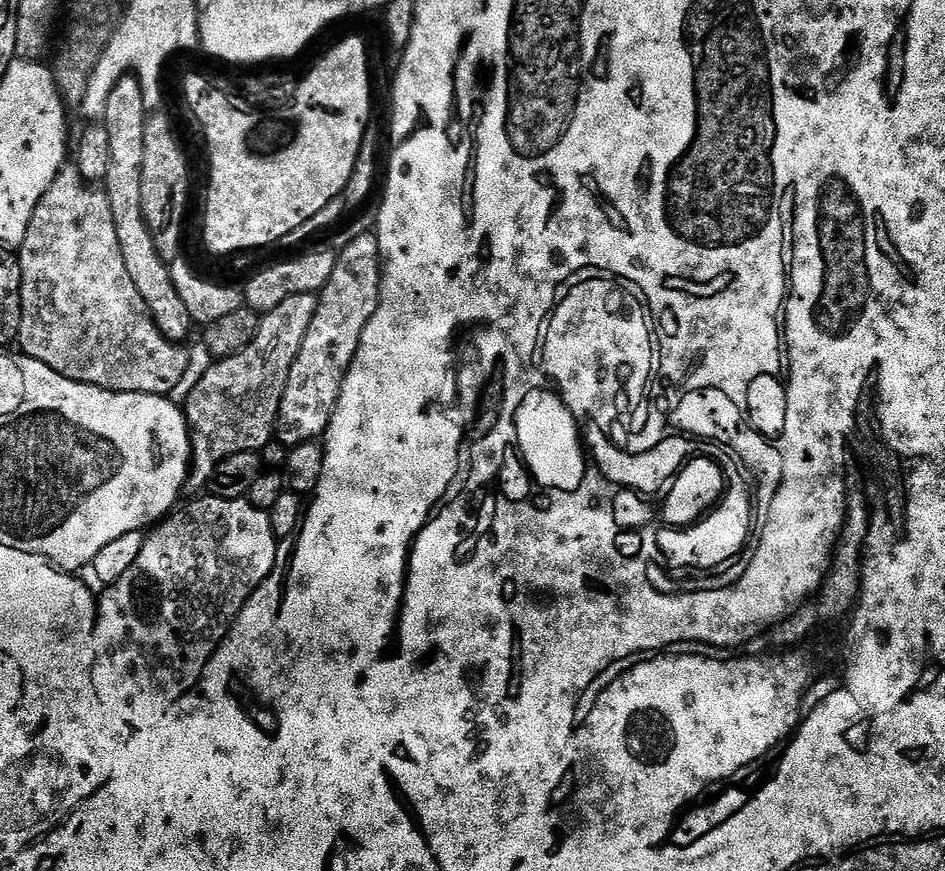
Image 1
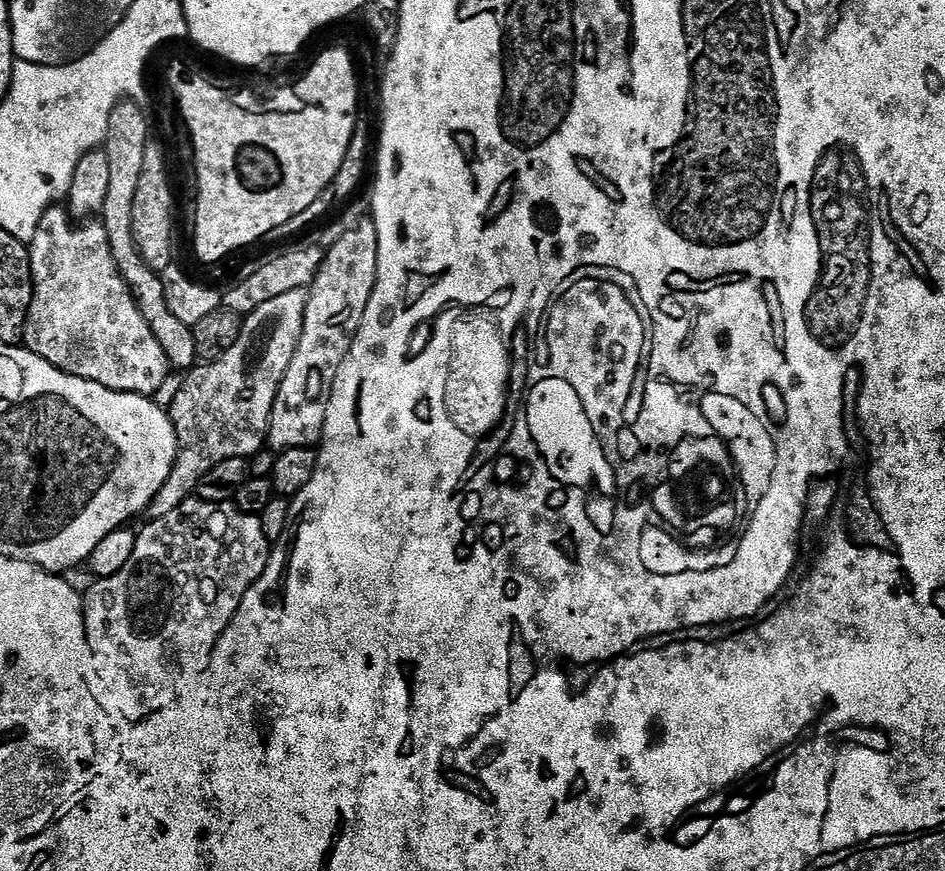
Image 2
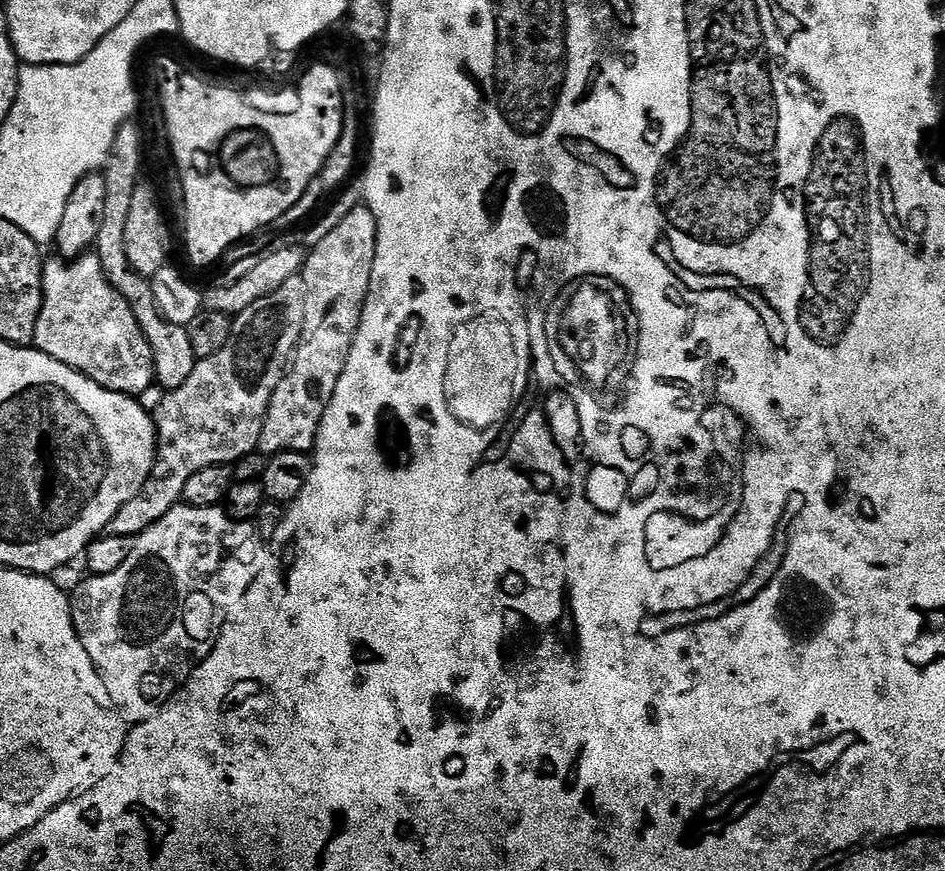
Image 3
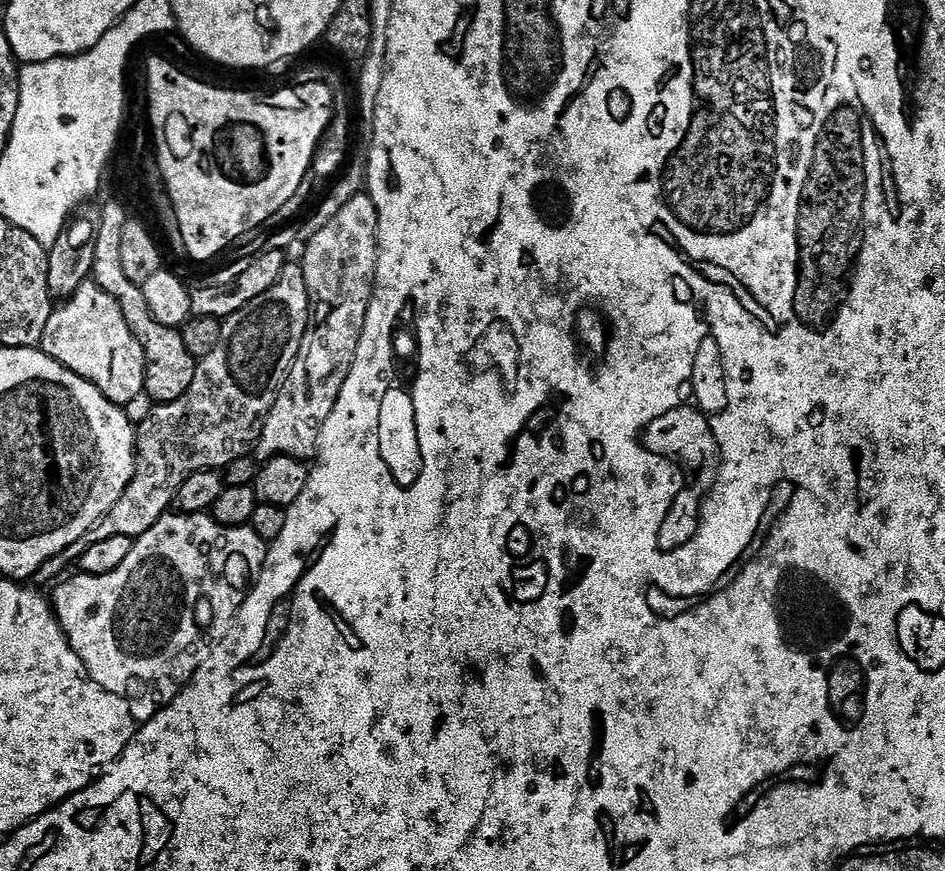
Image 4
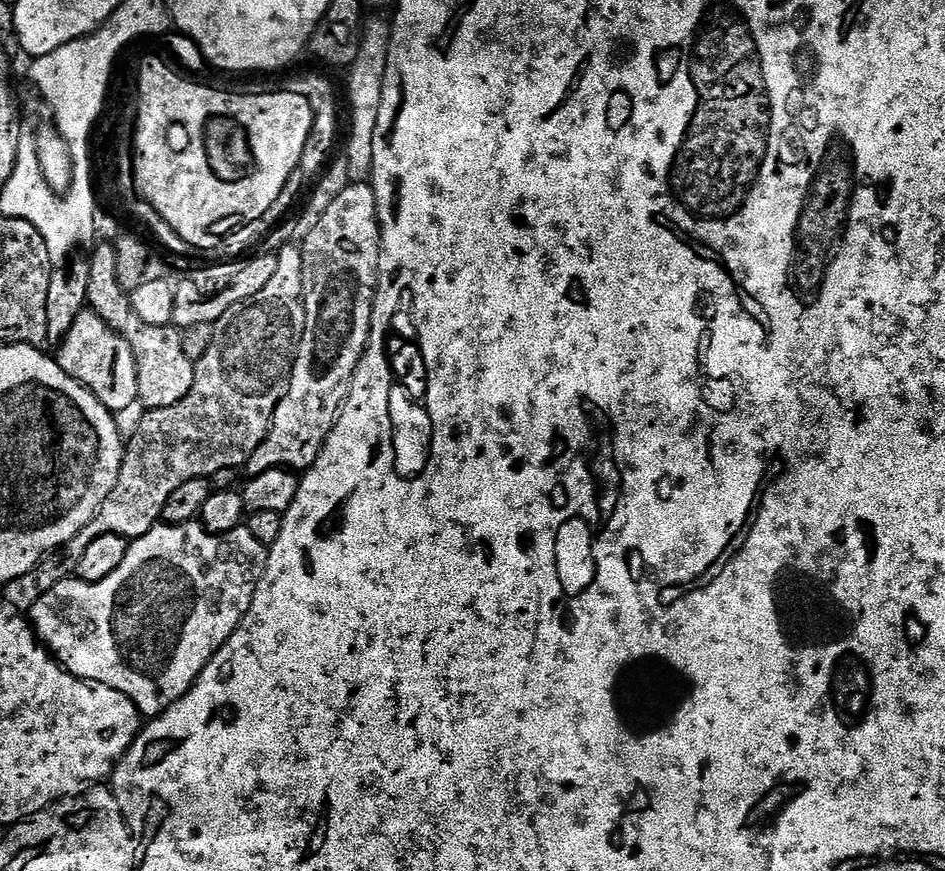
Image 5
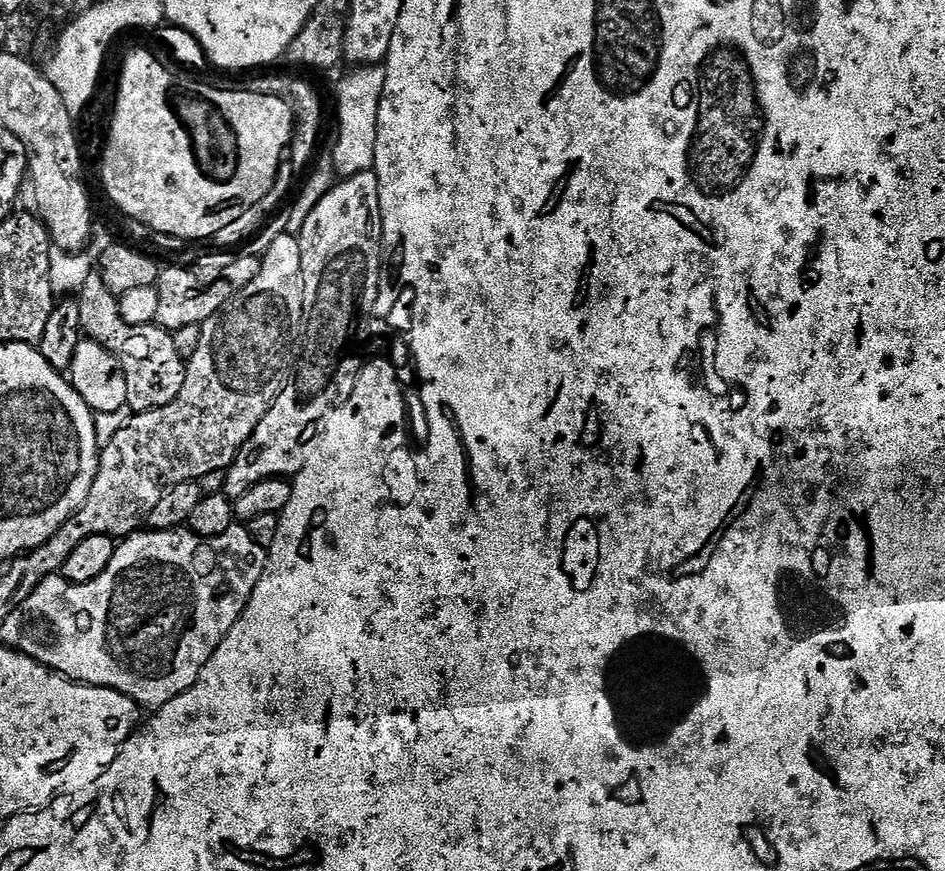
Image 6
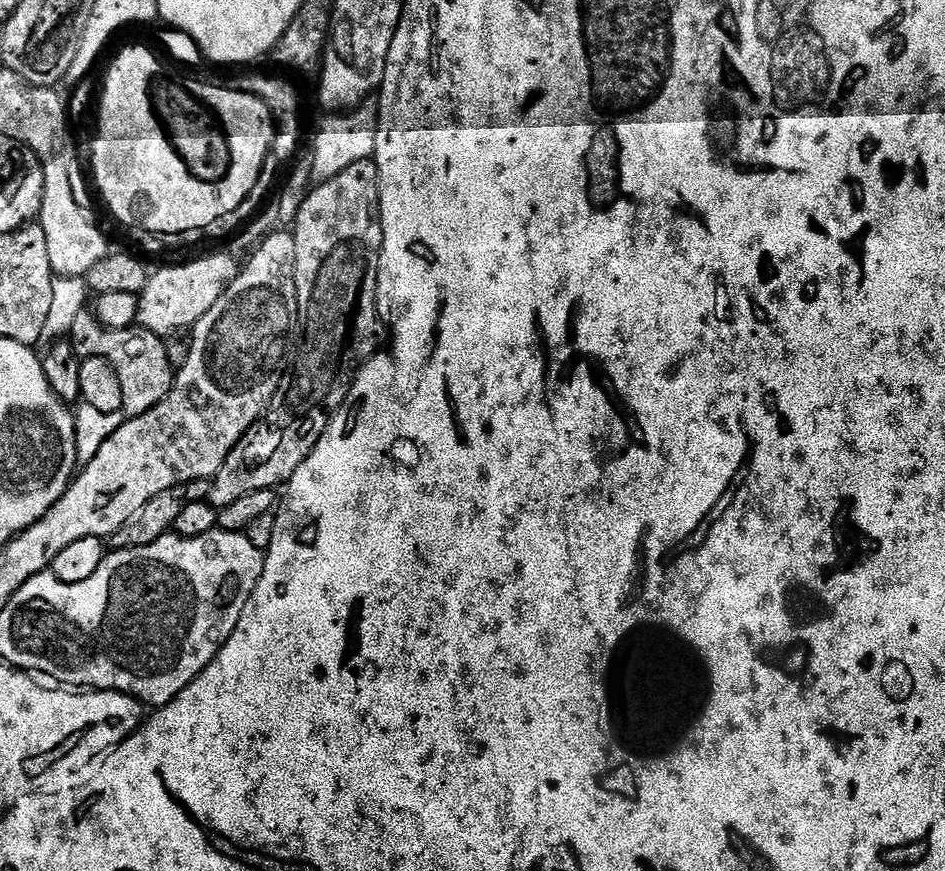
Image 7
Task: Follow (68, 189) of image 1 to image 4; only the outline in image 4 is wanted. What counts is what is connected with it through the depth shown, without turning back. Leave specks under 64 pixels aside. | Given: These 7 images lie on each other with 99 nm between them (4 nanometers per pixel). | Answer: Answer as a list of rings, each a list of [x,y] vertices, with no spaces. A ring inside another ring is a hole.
[[[94,282],[85,283],[74,295],[53,307],[39,347],[64,368],[94,385],[110,402],[123,406],[145,392],[146,362],[142,346],[130,334],[130,326],[126,326],[122,306]]]

